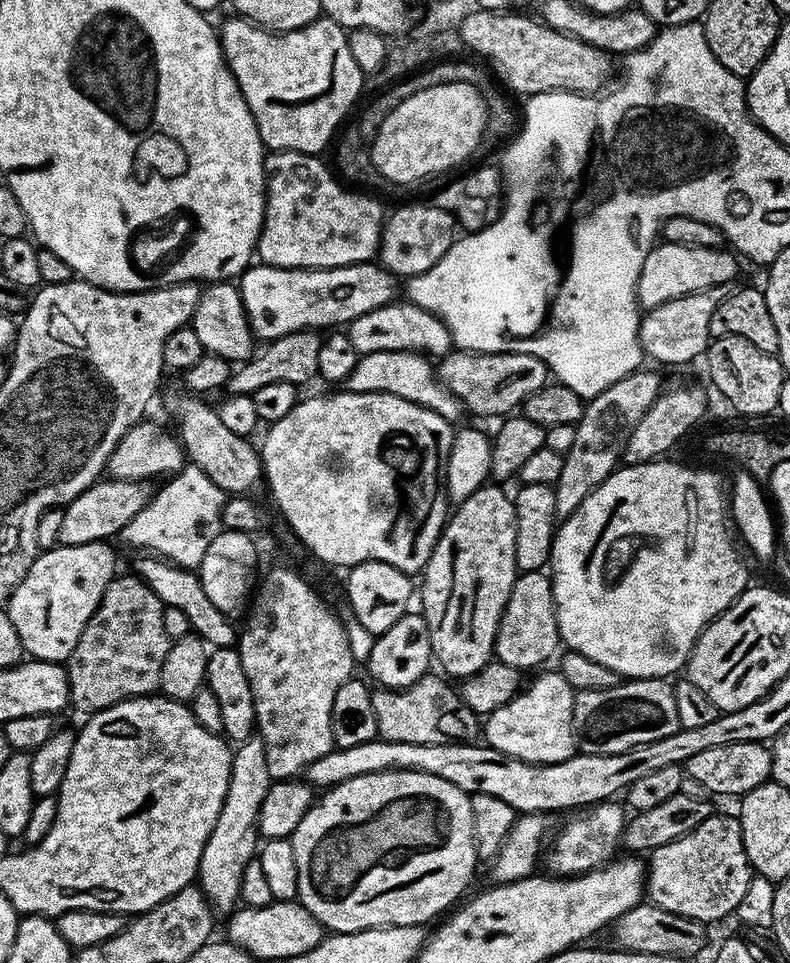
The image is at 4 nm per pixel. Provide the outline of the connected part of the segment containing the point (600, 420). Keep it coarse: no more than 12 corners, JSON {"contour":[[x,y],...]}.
{"contour":[[637,370],[591,397],[563,453],[556,515],[567,518],[621,463],[660,397]]}

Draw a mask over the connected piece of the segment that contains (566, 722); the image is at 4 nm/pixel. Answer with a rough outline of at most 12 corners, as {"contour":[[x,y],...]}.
{"contour":[[543,672],[487,713],[487,747],[529,764],[574,754],[574,687]]}

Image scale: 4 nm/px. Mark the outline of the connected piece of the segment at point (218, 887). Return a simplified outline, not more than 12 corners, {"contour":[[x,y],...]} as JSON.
{"contour":[[253,734],[232,753],[230,786],[200,859],[217,913],[240,900],[273,782]]}

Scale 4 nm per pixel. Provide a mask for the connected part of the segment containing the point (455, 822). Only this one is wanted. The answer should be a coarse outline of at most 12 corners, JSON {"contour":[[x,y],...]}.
{"contour":[[334,784],[290,839],[325,929],[424,926],[476,872],[469,793]]}

